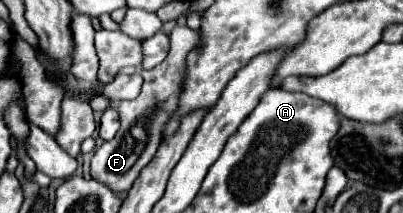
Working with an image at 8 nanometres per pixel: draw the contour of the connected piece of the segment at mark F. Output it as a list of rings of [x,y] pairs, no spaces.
[[[176,26],[170,34],[170,54],[166,56],[166,60],[152,70],[140,72],[144,78],[142,92],[134,100],[112,102],[112,106],[120,112],[120,124],[122,126],[112,140],[104,142],[96,150],[96,154],[92,158],[92,168],[90,168],[90,174],[94,180],[110,186],[110,190],[114,190],[116,194],[128,192],[132,188],[140,170],[154,158],[154,154],[158,150],[164,124],[172,116],[172,112],[176,110],[176,102],[178,102],[182,78],[184,78],[186,56],[192,48],[198,46],[198,42],[200,42],[198,32],[190,30],[188,26]]]

